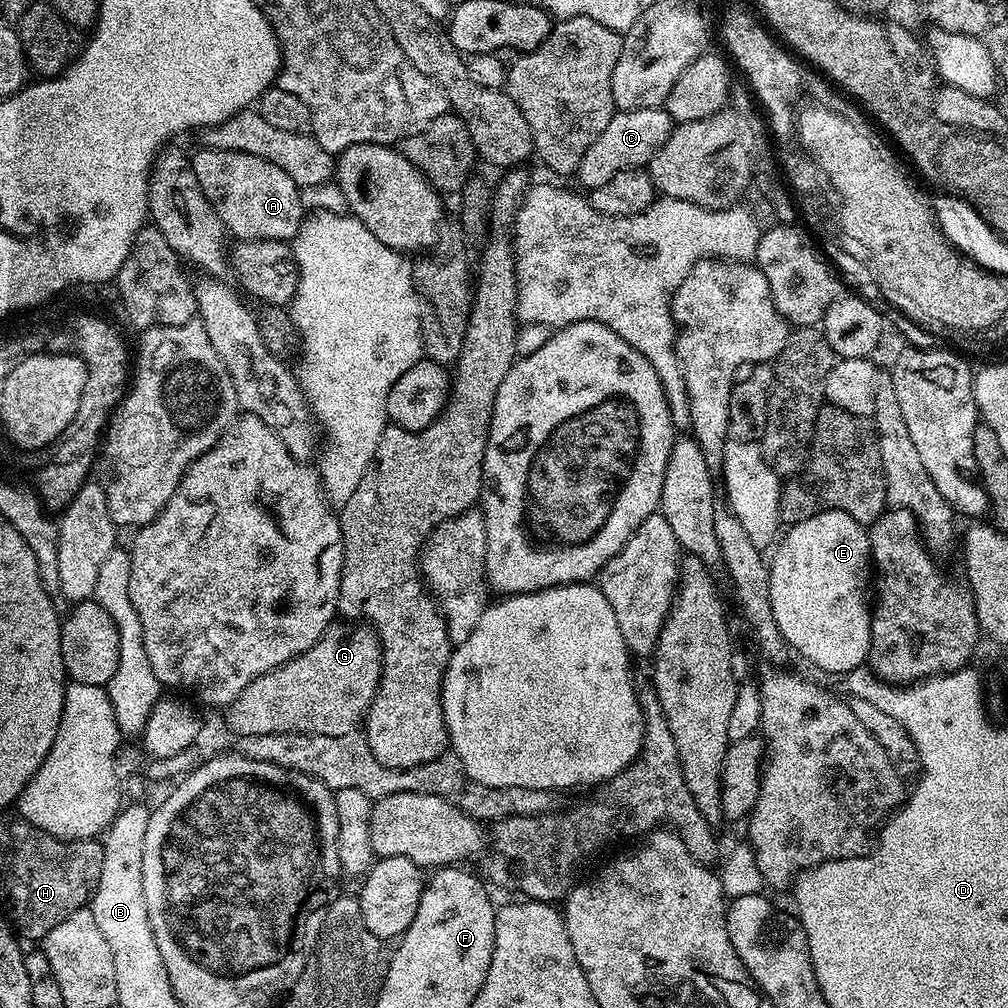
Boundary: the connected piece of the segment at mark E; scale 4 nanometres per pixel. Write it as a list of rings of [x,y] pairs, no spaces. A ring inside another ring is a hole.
[[[826,510],[787,531],[770,556],[774,622],[795,655],[824,672],[850,674],[867,661],[872,637],[868,528],[842,510]]]

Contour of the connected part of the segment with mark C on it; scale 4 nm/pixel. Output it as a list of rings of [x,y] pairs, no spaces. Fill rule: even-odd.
[[[663,107],[635,108],[629,112],[617,111],[610,118],[606,130],[598,134],[598,142],[582,154],[582,162],[576,168],[575,179],[580,179],[580,184],[585,190],[591,190],[598,186],[606,186],[614,174],[618,174],[627,168],[640,168],[647,165],[655,156],[656,151],[670,138],[674,127],[672,116]]]

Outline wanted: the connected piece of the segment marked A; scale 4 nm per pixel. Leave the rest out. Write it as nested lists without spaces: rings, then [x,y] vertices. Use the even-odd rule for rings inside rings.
[[[201,147],[200,152],[191,153],[194,178],[198,178],[198,186],[202,186],[202,194],[214,206],[218,218],[224,223],[229,233],[236,235],[237,241],[242,240],[282,240],[291,241],[306,219],[304,204],[300,201],[302,189],[300,185],[286,174],[286,170],[278,170],[274,162],[266,162],[266,158],[254,158],[254,154],[242,154],[230,150]]]

